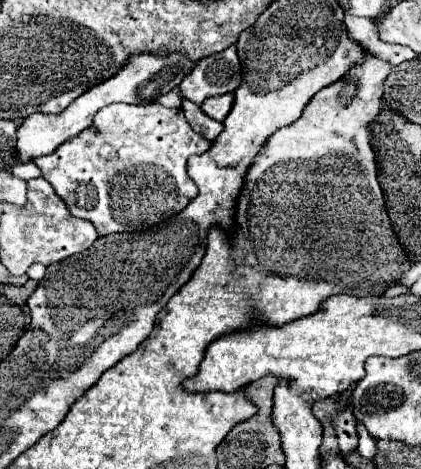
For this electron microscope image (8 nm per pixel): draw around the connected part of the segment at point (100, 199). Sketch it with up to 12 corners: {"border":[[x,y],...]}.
{"border":[[111,104],[33,162],[99,236],[179,214],[207,152],[181,110]]}

